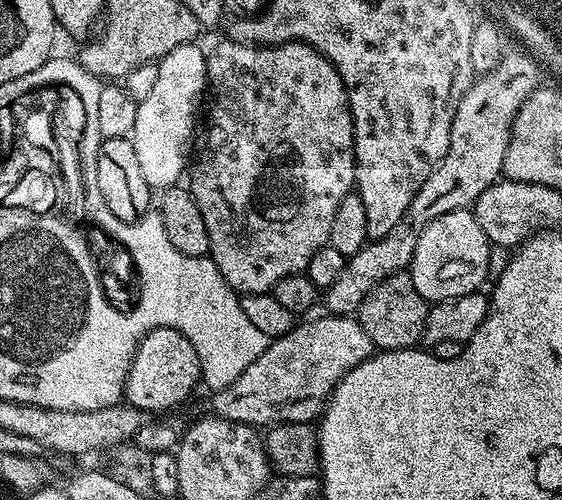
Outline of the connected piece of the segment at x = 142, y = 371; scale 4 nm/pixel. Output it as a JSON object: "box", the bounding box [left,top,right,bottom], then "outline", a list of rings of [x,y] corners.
{"box":[125,328,201,412],"outline":[[[154,328],[139,344],[129,366],[125,385],[126,403],[142,412],[167,412],[191,396],[191,391],[201,384],[201,362],[197,350],[185,334],[172,328]]]}

